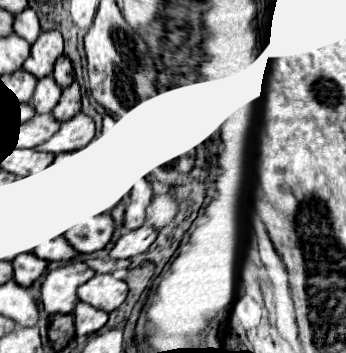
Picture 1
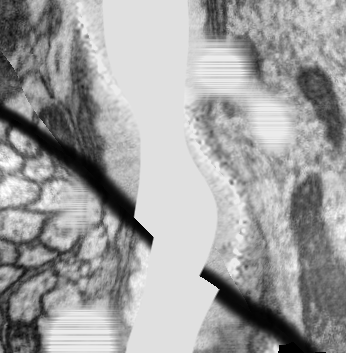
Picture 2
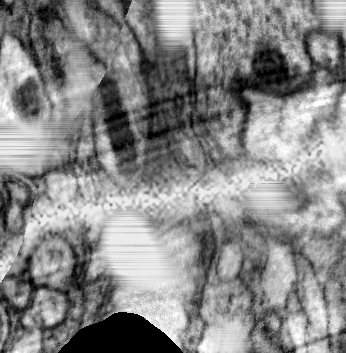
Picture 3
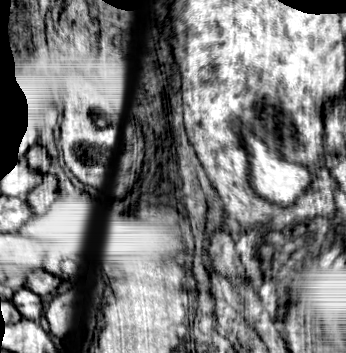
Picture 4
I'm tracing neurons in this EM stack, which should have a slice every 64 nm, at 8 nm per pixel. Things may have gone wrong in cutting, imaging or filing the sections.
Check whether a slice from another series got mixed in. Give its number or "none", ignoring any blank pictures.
none

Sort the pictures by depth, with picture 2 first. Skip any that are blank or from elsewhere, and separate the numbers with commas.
2, 1, 4, 3

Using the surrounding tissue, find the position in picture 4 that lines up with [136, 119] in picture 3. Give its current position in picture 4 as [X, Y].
[139, 158]

